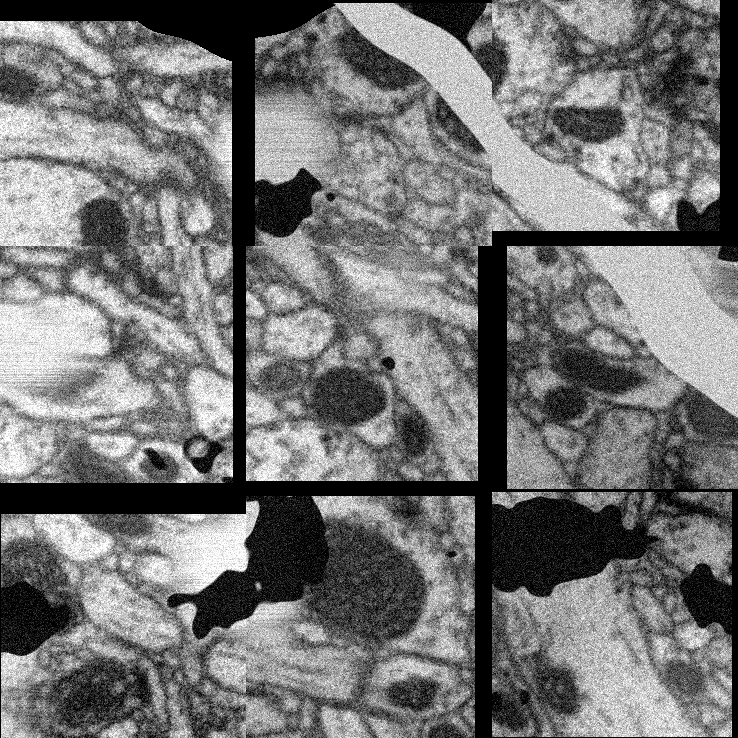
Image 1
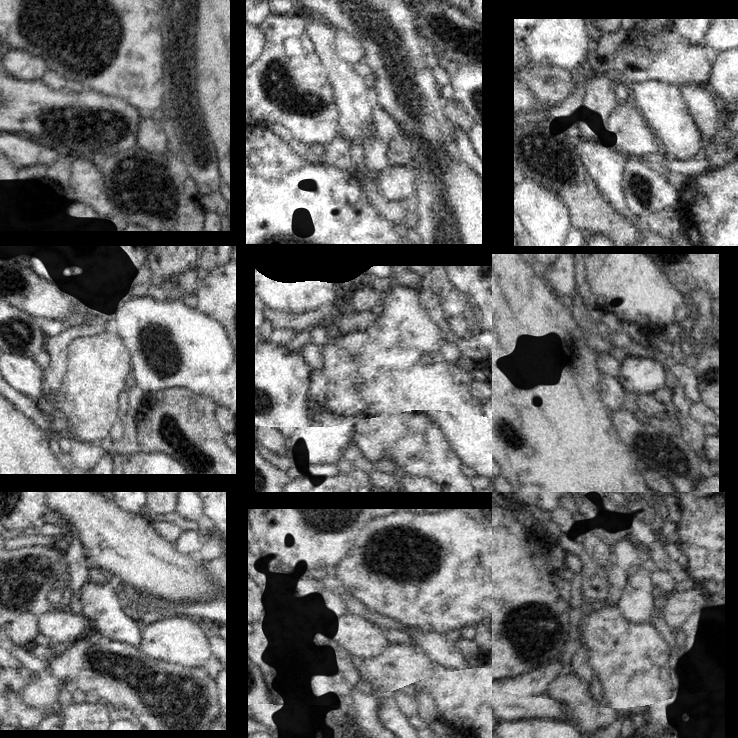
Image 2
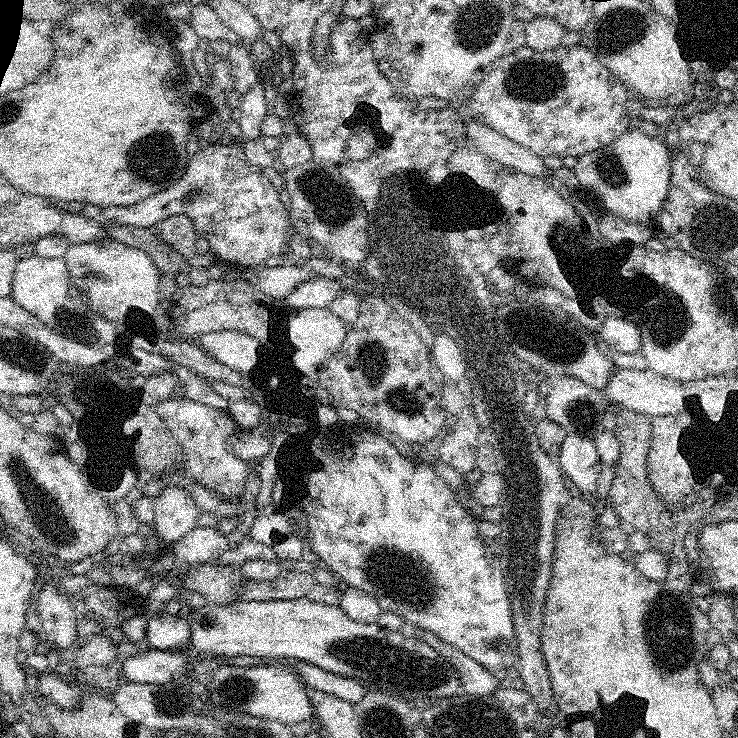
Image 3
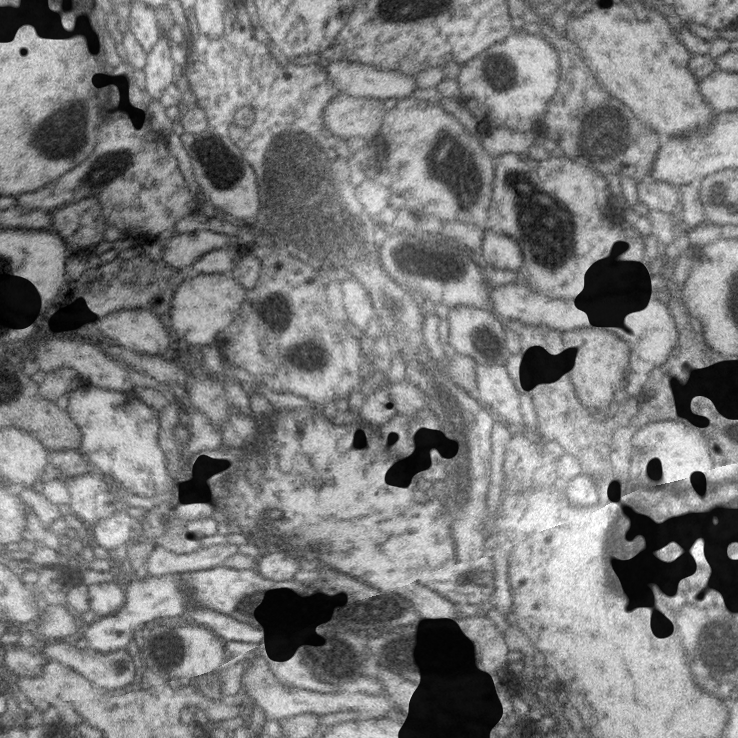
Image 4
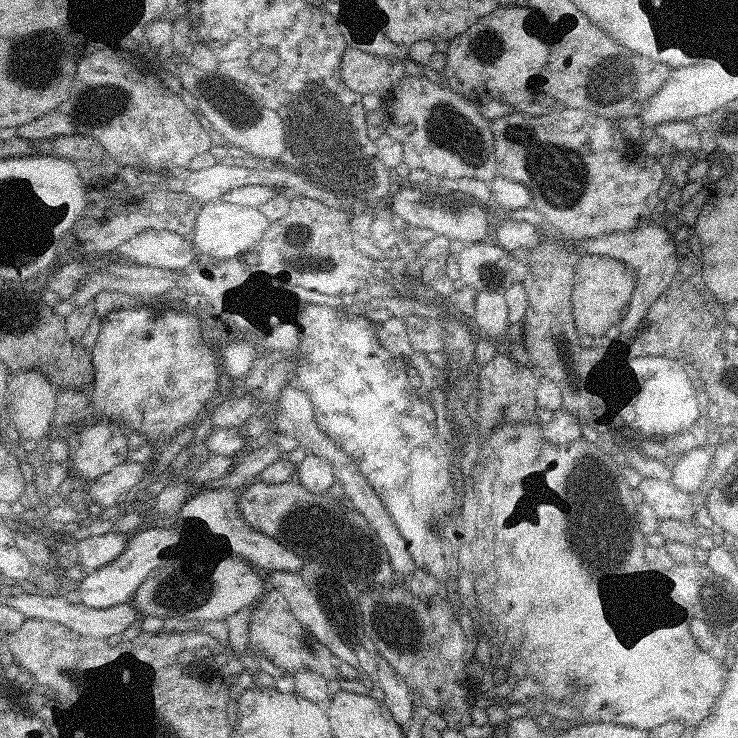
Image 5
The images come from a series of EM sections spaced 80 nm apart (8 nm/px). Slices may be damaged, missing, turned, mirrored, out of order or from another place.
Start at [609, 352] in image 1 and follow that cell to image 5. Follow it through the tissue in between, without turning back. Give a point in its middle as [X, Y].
[510, 195]

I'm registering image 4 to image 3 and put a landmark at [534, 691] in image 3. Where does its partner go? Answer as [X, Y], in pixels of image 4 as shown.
[503, 619]

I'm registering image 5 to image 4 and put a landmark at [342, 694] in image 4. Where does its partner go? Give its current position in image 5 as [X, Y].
[349, 664]

